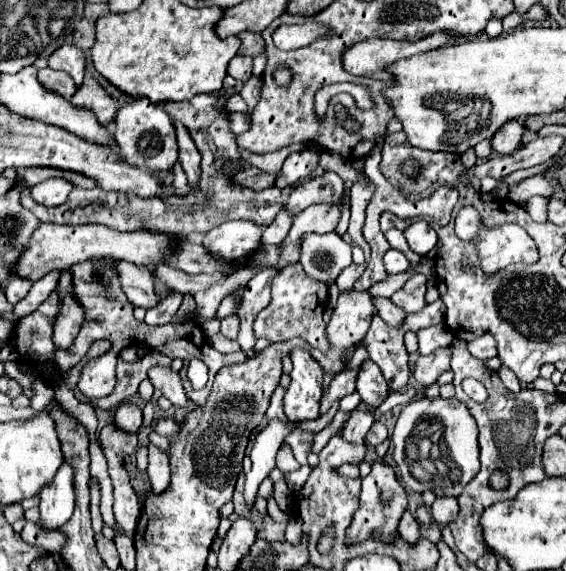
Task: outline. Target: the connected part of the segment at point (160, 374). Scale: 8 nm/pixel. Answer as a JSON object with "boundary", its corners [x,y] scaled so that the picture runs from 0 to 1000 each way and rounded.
{"boundary":[[[269,643],[261,650],[261,664],[276,681],[283,681],[290,688],[290,695],[297,695],[304,702],[304,709],[325,713],[332,706],[332,695],[322,681],[318,660],[300,643]]]}

